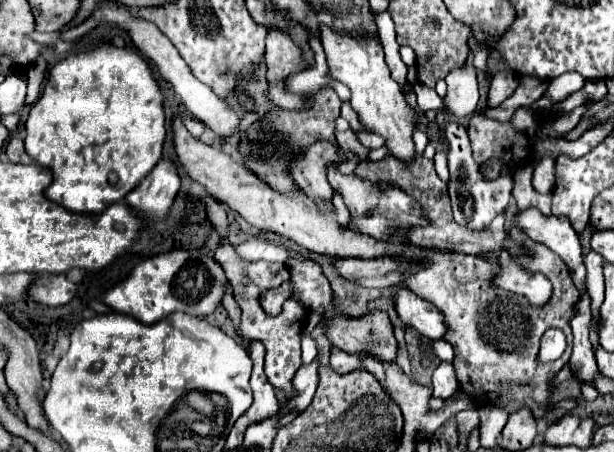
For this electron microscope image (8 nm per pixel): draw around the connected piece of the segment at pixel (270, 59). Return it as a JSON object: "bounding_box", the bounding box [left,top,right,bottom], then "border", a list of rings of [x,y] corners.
{"bounding_box":[264,30,306,84],"border":[[[278,30],[268,32],[266,36],[264,62],[266,62],[266,78],[270,84],[278,82],[280,78],[292,72],[306,70],[306,66],[302,66],[298,46],[292,44],[292,40]]]}

